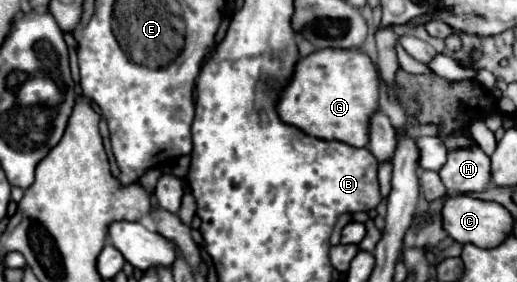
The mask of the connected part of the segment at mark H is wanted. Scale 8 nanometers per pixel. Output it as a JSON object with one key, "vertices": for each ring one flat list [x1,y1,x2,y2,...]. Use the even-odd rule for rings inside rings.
{"vertices":[[458,147,448,153,446,165,440,169,442,183,448,191,480,193,492,185,490,157,478,147]]}

